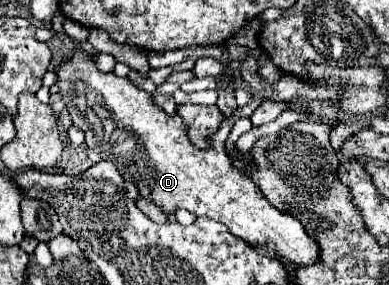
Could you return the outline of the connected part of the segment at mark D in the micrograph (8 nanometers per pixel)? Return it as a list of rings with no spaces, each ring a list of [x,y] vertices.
[[[80,47],[70,51],[68,59],[60,63],[56,85],[60,87],[62,101],[66,103],[66,111],[70,113],[74,125],[84,131],[86,145],[94,151],[98,145],[102,159],[112,161],[124,179],[134,181],[142,197],[152,199],[168,213],[174,213],[176,209],[188,209],[196,217],[220,221],[236,237],[244,239],[250,245],[268,245],[282,259],[288,259],[296,265],[312,265],[318,259],[316,241],[306,235],[304,225],[298,219],[282,215],[262,197],[250,177],[232,167],[230,155],[224,149],[224,141],[230,135],[234,123],[241,117],[249,118],[262,103],[262,99],[284,99],[298,103],[306,103],[312,99],[334,101],[338,93],[334,89],[308,87],[294,75],[282,75],[276,91],[264,93],[264,85],[256,75],[256,59],[252,57],[248,57],[240,65],[240,75],[252,87],[254,99],[244,108],[237,108],[231,117],[221,123],[216,135],[212,137],[212,149],[208,151],[198,151],[190,143],[186,125],[180,115],[166,115],[152,101],[152,95],[138,89],[136,83],[128,77],[100,71],[94,57]]]

